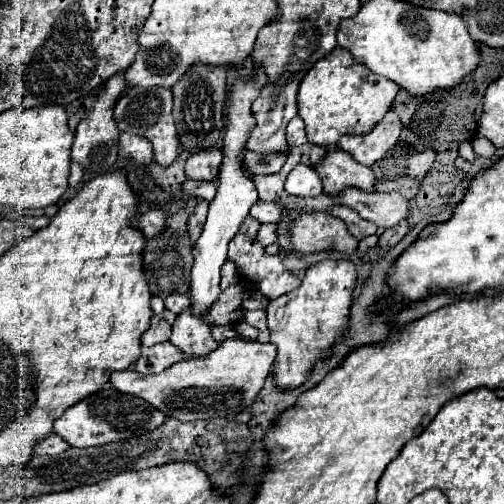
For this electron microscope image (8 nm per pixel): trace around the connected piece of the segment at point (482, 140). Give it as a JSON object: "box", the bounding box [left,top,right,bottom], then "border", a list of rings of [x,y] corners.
{"box":[473,136,495,158],"border":[[[475,136],[475,138],[473,138],[473,150],[475,150],[475,154],[489,158],[489,156],[493,156],[495,146],[493,146],[485,136]]]}

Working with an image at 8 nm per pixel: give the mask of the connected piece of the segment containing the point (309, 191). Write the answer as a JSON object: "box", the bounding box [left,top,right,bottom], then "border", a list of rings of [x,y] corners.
{"box":[285,164,323,198],"border":[[[297,164],[285,180],[285,192],[291,196],[309,198],[309,196],[319,196],[323,192],[323,186],[311,166]]]}

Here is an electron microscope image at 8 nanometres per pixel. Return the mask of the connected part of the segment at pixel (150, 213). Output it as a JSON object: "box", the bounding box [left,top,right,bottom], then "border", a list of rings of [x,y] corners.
{"box":[135,210,169,238],"border":[[[147,210],[145,214],[141,214],[139,216],[139,220],[135,222],[135,226],[137,228],[141,228],[143,232],[145,232],[145,236],[149,236],[149,238],[153,238],[153,236],[159,236],[163,230],[165,230],[165,222],[167,222],[167,218],[169,218],[169,214],[167,212],[163,212],[163,210]]]}

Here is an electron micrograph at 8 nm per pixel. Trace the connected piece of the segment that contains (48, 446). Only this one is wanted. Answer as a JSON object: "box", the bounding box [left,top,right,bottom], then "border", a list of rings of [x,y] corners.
{"box":[33,434,69,456],"border":[[[49,434],[47,438],[39,440],[35,446],[33,446],[33,454],[35,456],[57,456],[61,454],[63,450],[67,450],[69,446],[57,436],[57,434]]]}

